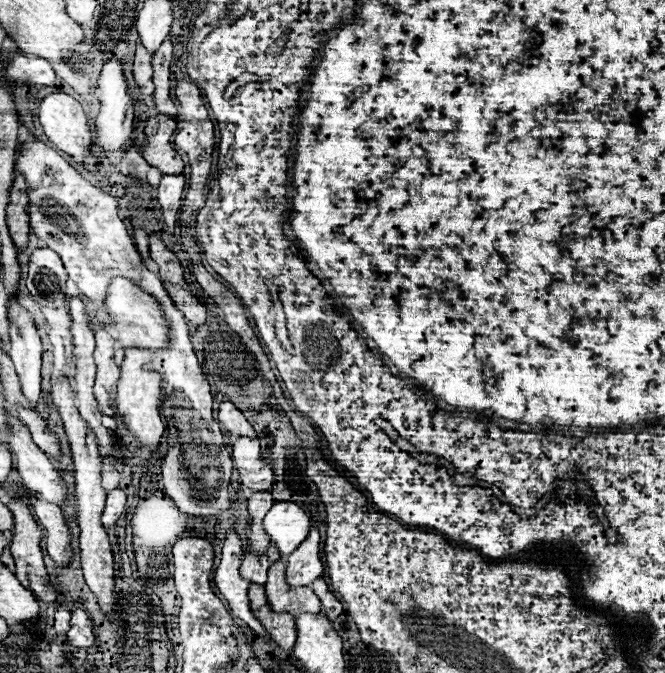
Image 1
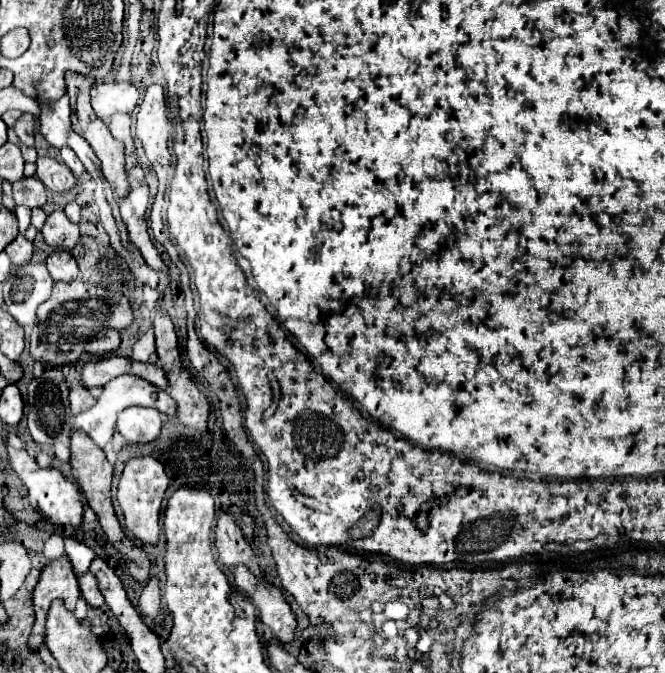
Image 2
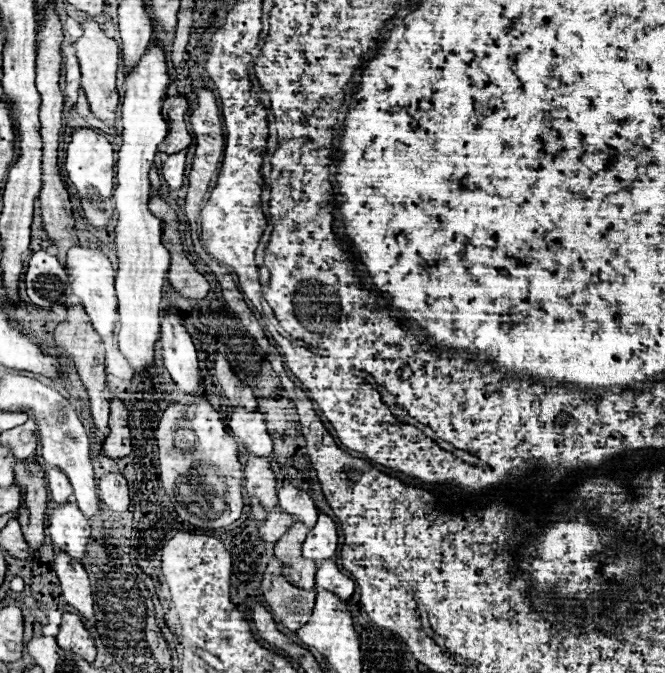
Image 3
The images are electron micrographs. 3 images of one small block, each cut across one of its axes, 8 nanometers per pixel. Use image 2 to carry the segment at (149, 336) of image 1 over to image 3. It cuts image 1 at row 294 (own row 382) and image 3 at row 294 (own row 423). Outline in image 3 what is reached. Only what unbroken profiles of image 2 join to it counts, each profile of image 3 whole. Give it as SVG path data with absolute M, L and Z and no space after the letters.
M74 246L68 250L66 266L70 268L70 276L72 276L72 290L80 298L80 304L84 306L84 310L88 312L94 330L104 340L112 338L114 332L118 330L118 300L116 300L116 292L114 292L116 270L112 268L112 262L100 250Z

